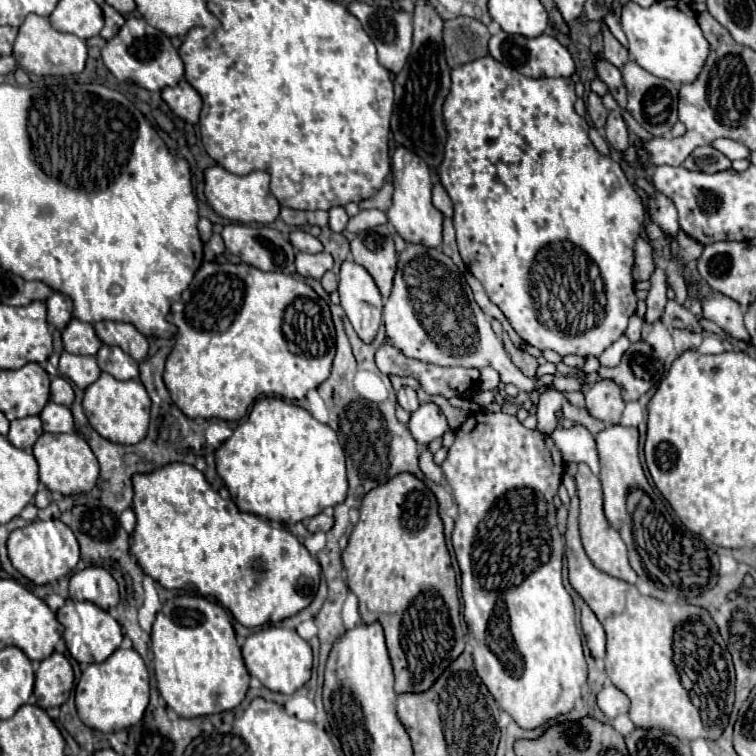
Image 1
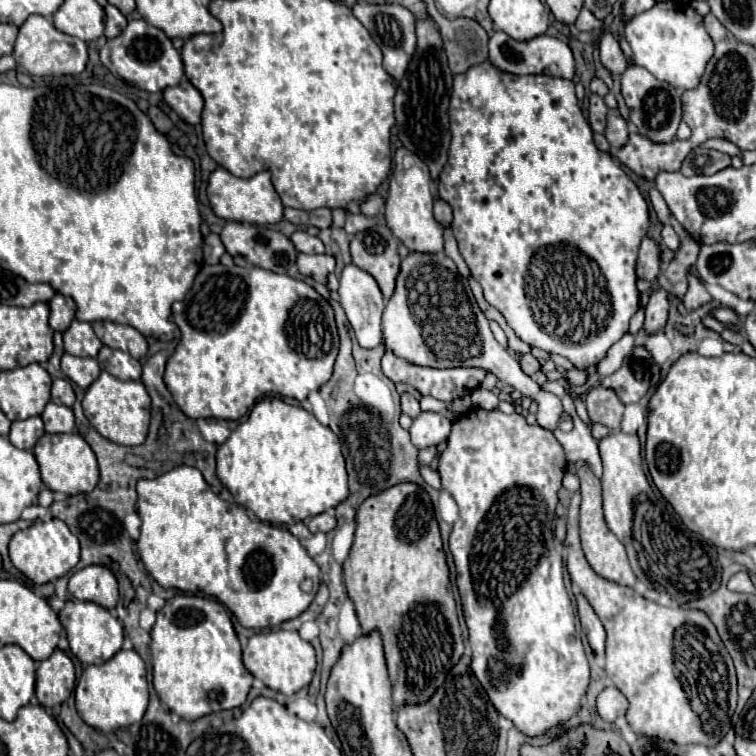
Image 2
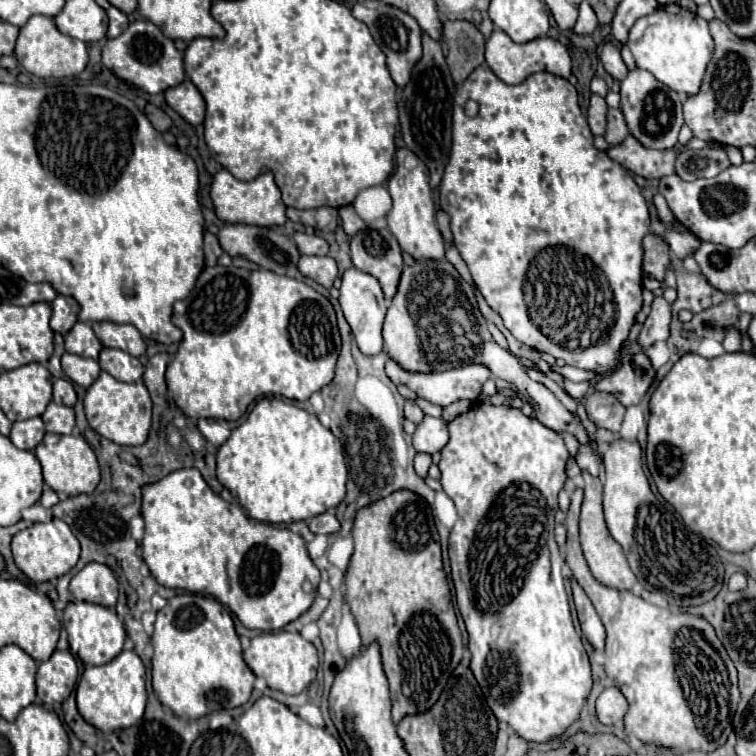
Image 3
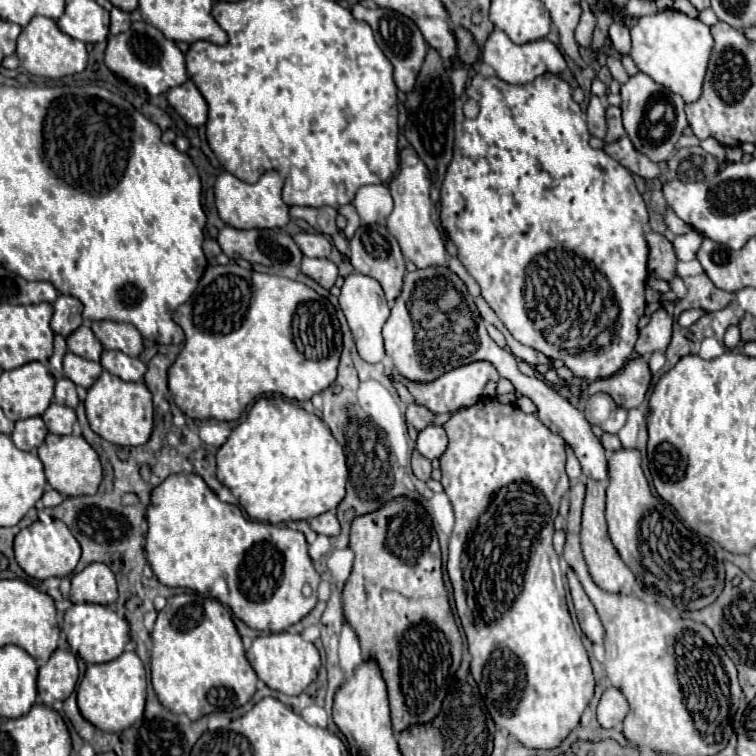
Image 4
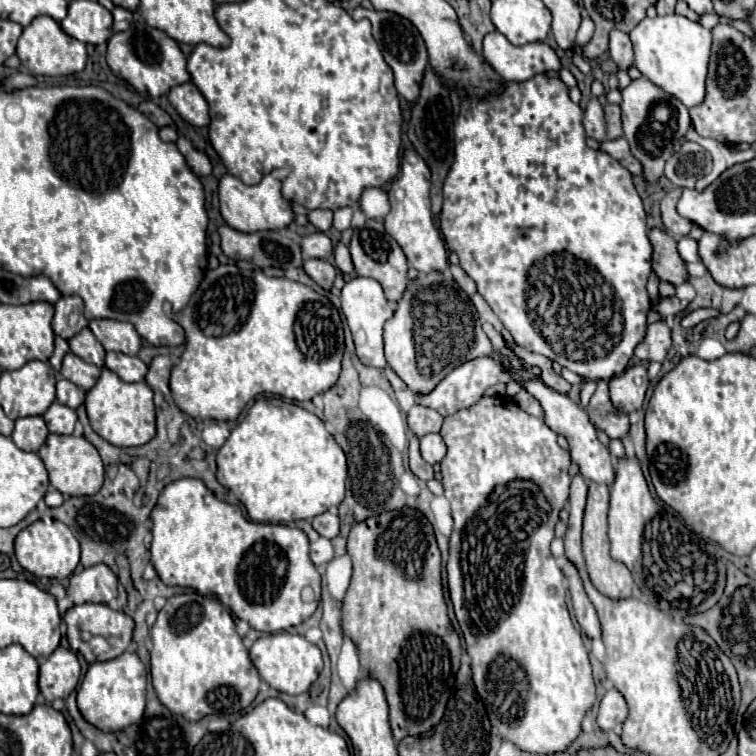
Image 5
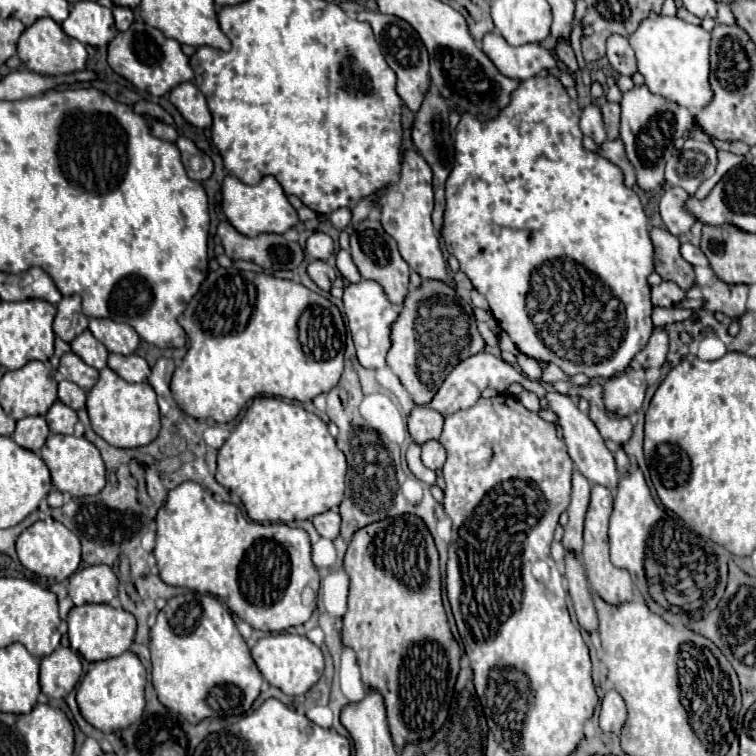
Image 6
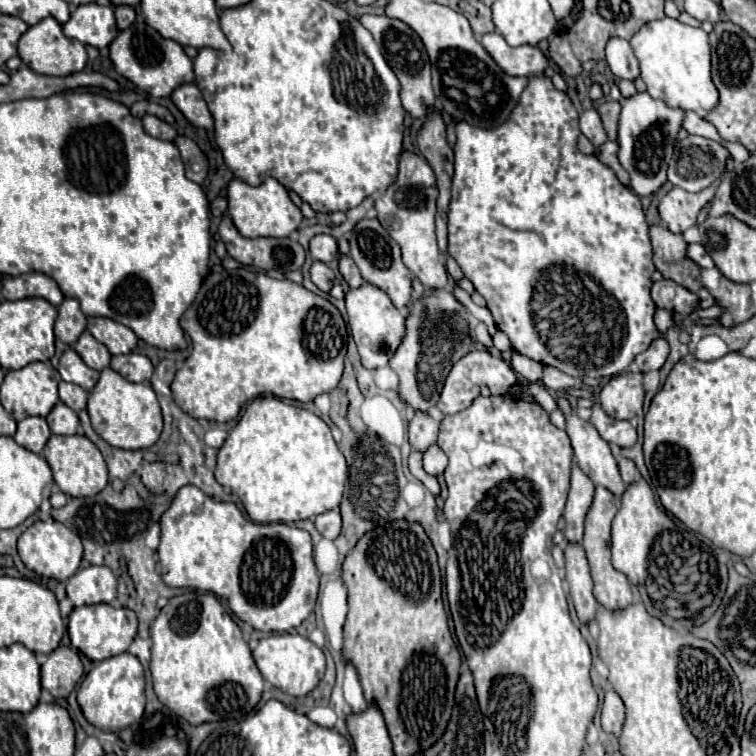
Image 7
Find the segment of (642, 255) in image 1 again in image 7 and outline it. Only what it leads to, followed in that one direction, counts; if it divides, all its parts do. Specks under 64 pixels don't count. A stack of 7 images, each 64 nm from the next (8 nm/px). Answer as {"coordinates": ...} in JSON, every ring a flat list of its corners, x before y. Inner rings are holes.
{"coordinates":[[650,226,650,242,654,250,656,270,690,292,702,288,702,268,688,258,686,240,682,234,674,234,664,226]]}

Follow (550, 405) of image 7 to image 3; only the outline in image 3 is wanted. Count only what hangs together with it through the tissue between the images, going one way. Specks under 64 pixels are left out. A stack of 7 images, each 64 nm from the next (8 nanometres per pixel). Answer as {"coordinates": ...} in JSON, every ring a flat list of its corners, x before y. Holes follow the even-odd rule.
{"coordinates":[[394,360,386,362,386,374,394,384,404,384,408,386,412,392,416,392,418,398,426,398,430,402,434,402,436,406,450,406,458,400,470,400,474,402,480,394,482,394,482,384,492,376,492,372,484,366,484,364,468,364,462,368,454,368,454,370,446,370,446,372,430,372,430,374,410,374,406,370,402,370]]}

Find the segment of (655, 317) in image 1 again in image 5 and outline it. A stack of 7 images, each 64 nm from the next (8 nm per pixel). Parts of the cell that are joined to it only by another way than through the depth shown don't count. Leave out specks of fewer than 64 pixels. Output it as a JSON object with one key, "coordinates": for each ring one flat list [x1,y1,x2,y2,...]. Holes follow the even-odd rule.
{"coordinates":[[666,322,650,324,646,340,636,348,634,356,644,364,662,362,670,350,670,342,670,328]]}

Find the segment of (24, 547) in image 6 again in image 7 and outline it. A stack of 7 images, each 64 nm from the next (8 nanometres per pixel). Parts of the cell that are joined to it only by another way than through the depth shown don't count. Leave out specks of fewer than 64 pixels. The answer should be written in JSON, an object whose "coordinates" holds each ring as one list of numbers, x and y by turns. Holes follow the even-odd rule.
{"coordinates":[[38,520,20,536,18,554,28,570,64,582,72,574,76,574,82,564,82,540,80,536,76,536,76,532,72,532,70,528,66,528,56,520,46,520,46,522]]}

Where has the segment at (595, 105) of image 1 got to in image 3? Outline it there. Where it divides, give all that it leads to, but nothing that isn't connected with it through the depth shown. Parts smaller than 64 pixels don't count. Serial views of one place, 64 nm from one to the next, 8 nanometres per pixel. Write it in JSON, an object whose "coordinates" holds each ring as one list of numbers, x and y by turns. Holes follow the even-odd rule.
{"coordinates":[[592,94,590,98,590,106,588,106,588,124,590,124,590,130,594,136,602,136,604,130,606,130,606,102,604,98]]}

